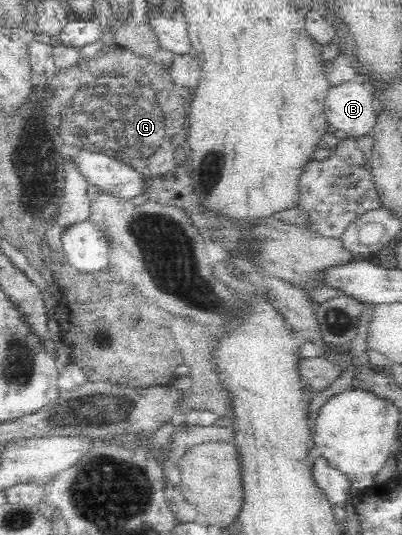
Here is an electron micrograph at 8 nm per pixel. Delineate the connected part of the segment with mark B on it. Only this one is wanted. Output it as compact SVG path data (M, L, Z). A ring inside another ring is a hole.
M355 78L330 86L324 112L338 135L359 141L377 125L378 107L369 85Z

